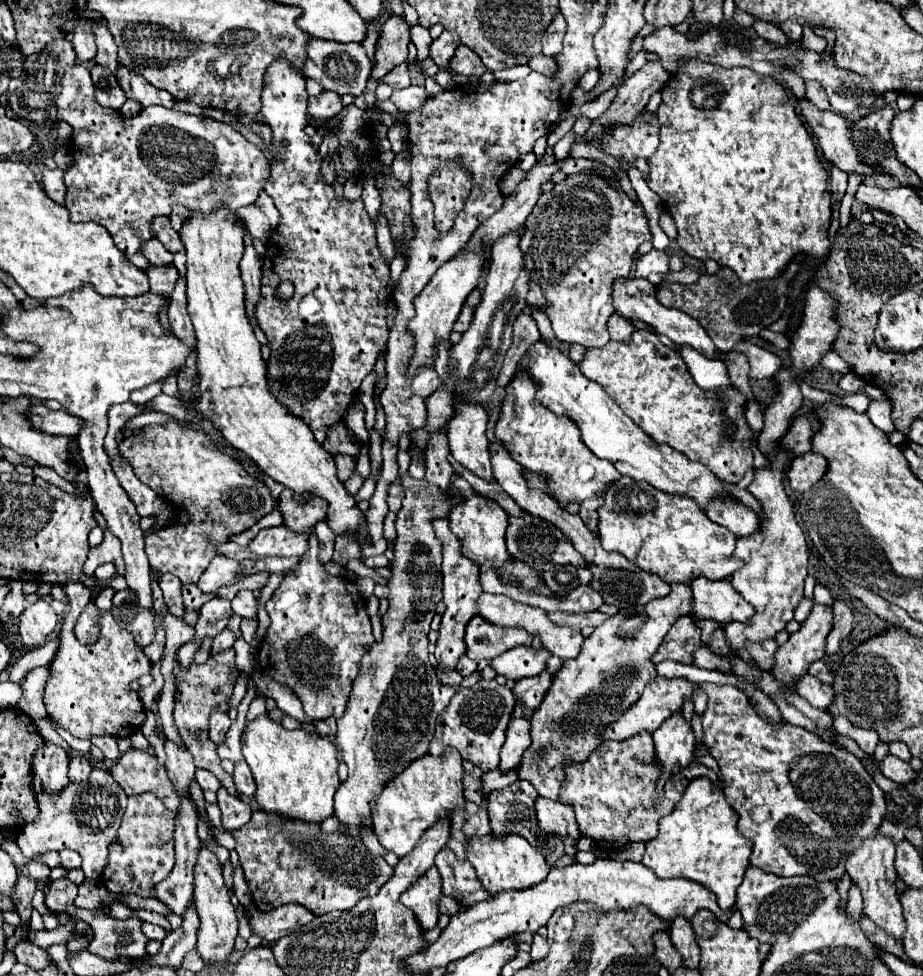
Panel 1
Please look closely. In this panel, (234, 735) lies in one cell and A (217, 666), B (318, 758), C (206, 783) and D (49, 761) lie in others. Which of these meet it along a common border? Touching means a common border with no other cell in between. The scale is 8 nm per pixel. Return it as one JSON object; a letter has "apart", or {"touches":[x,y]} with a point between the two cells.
{"A":{"touches":[217,753]},"B":{"touches":[240,746]},"C":"apart","D":"apart"}

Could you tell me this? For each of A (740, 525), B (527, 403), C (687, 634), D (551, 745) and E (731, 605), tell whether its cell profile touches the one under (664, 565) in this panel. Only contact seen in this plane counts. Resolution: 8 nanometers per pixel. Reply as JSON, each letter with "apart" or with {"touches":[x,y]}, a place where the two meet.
{"A":{"touches":[720,524]},"B":{"touches":[612,483]},"C":"apart","D":{"touches":[679,583]},"E":{"touches":[707,578]}}

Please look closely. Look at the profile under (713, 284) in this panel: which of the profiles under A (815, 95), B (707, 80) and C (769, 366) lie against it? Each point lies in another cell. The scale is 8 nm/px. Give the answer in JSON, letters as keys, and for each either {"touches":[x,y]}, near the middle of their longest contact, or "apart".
{"A":"apart","B":{"touches":[759,281]},"C":{"touches":[739,341]}}

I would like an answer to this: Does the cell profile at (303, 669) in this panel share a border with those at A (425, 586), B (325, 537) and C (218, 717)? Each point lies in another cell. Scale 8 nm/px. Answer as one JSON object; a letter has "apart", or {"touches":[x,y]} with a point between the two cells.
{"A":{"touches":[354,679]},"B":{"touches":[317,538]},"C":"apart"}

